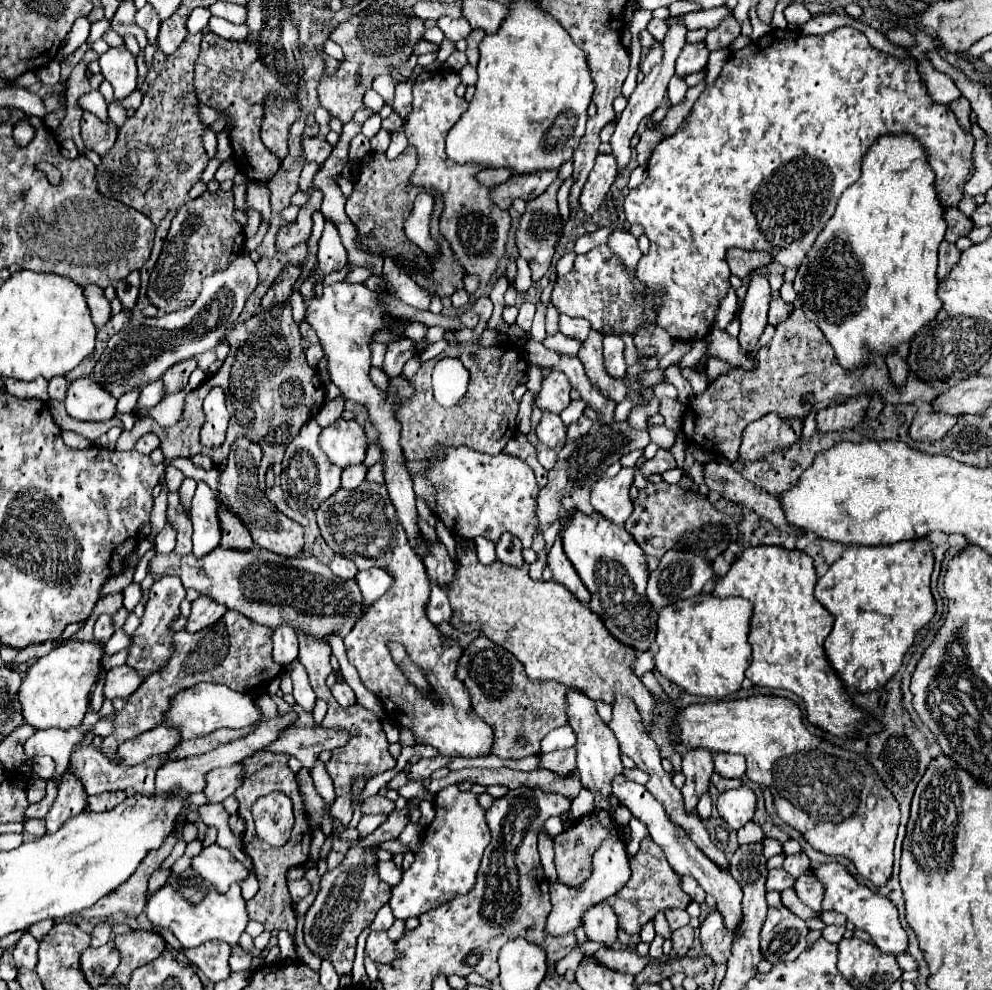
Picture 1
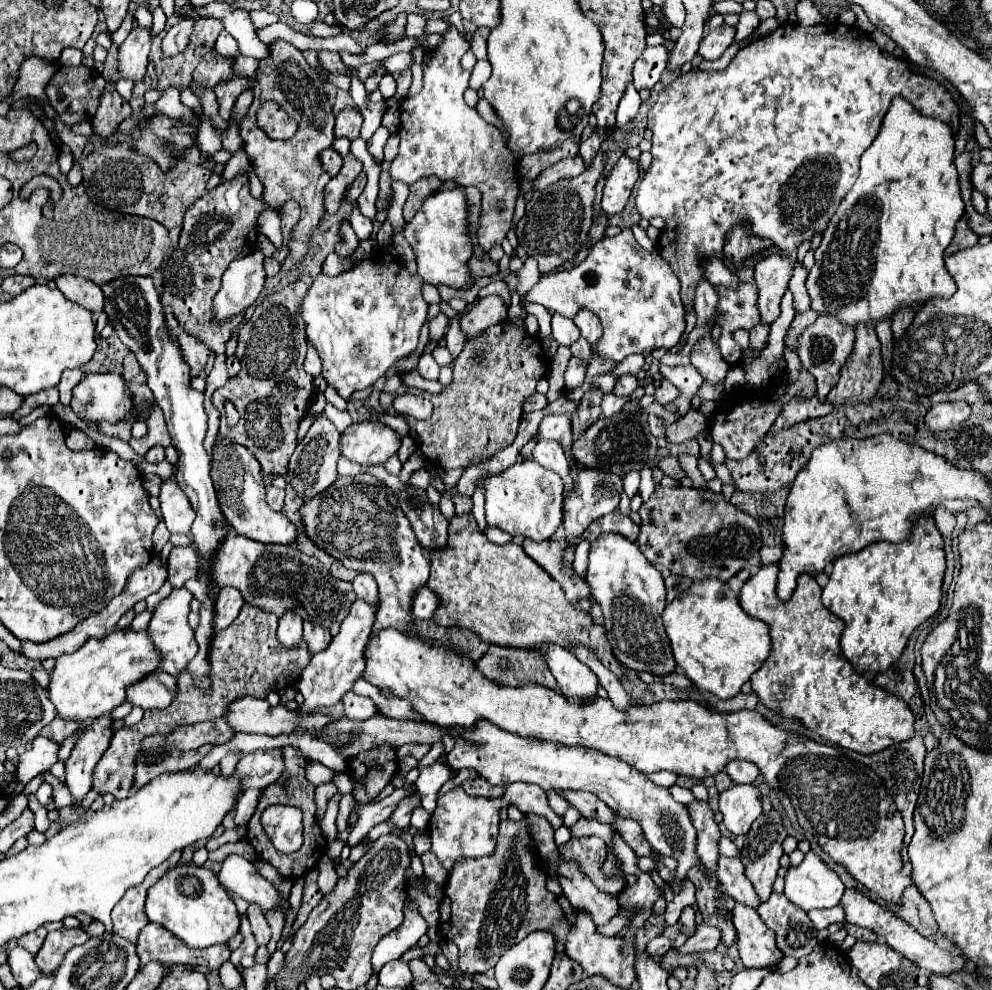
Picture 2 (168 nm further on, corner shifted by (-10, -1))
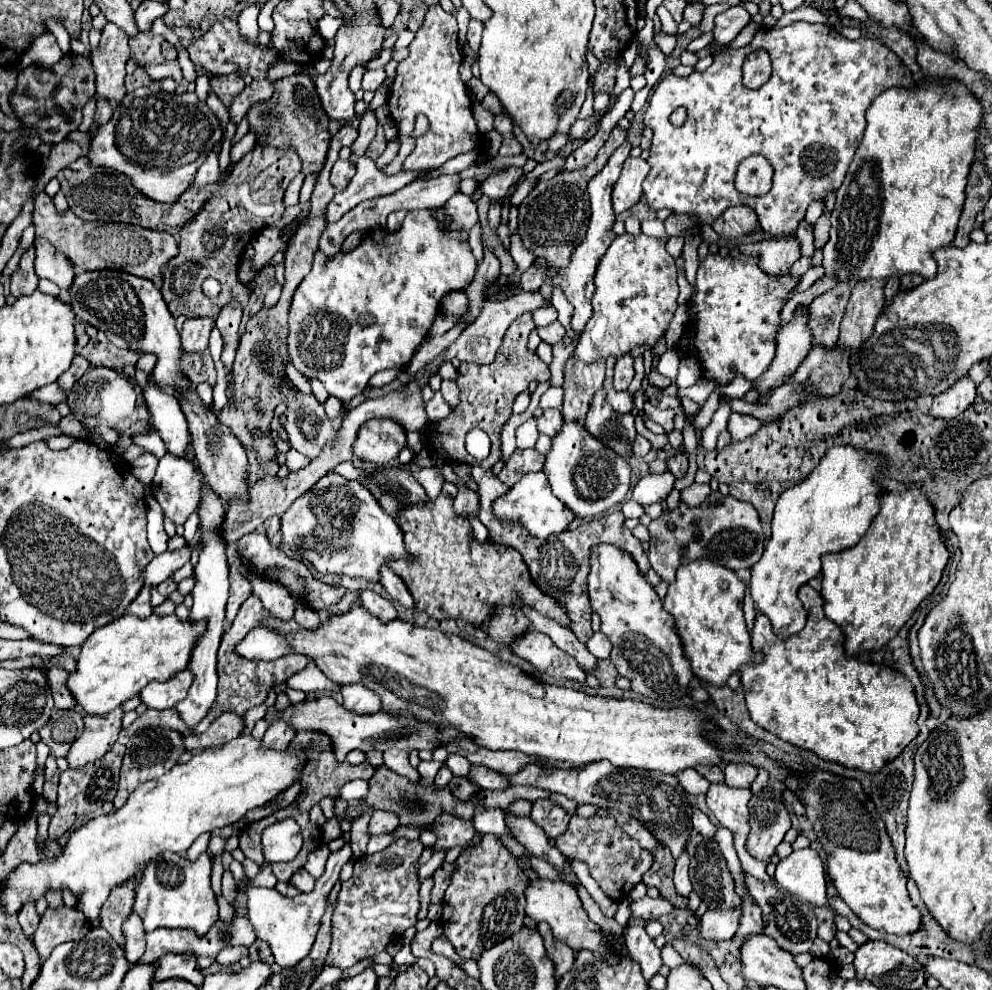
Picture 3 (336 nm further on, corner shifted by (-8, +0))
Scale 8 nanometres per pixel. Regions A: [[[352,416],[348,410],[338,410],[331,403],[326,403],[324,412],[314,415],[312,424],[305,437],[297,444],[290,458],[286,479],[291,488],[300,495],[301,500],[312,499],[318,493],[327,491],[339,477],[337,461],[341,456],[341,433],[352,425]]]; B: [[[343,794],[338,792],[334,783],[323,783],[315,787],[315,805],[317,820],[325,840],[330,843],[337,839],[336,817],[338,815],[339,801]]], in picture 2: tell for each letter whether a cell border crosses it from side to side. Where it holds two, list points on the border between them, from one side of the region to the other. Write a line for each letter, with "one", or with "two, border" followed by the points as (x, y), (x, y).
A: two, border (324, 412), (332, 423), (340, 434)
B: two, border (337, 792), (327, 801), (326, 809), (318, 820)

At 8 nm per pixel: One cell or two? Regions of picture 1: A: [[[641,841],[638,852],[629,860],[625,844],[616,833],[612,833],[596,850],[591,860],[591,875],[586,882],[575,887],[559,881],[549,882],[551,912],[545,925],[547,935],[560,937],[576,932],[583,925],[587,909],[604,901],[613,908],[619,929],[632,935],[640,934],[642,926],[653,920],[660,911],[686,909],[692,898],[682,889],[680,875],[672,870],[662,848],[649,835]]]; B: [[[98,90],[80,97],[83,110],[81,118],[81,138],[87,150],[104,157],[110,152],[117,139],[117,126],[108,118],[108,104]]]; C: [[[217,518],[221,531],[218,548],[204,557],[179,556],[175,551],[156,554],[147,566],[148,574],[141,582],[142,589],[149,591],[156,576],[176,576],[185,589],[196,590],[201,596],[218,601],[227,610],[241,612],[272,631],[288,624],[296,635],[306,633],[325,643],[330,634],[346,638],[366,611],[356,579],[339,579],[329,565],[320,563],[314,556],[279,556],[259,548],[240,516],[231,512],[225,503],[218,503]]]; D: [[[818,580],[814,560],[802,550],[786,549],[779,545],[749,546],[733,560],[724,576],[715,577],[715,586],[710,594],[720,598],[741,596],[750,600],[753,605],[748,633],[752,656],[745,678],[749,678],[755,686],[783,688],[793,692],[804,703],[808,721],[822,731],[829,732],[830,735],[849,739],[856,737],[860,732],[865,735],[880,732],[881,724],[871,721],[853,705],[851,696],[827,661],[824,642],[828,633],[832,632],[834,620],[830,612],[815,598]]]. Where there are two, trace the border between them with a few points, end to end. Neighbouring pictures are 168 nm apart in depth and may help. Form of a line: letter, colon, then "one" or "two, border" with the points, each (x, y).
A: two, border (629, 860), (629, 877), (605, 901)
B: two, border (85, 111), (91, 111), (100, 119), (109, 121)
C: two, border (257, 545), (245, 551), (219, 546)
D: one

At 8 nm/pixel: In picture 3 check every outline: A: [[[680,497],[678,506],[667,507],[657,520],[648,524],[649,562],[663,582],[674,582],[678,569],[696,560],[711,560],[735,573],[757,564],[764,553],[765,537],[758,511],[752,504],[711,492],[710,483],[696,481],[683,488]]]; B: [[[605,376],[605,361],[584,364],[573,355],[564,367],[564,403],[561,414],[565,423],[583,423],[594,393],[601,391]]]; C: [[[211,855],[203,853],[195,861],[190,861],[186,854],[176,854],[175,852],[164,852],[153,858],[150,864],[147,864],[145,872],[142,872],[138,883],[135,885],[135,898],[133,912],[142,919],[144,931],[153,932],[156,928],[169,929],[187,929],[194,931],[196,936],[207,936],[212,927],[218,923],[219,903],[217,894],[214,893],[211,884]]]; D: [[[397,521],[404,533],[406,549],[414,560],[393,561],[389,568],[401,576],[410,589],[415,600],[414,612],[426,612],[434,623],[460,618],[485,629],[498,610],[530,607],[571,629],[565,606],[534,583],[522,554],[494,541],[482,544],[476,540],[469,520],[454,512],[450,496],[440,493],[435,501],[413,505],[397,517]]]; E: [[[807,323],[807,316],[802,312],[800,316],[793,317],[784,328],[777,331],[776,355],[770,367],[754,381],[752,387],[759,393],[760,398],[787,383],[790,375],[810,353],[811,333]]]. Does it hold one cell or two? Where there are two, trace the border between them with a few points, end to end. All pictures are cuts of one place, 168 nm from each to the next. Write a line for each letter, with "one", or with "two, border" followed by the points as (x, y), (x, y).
A: two, border (711, 493), (697, 505), (691, 506), (681, 499)
B: one
C: one
D: one
E: one

